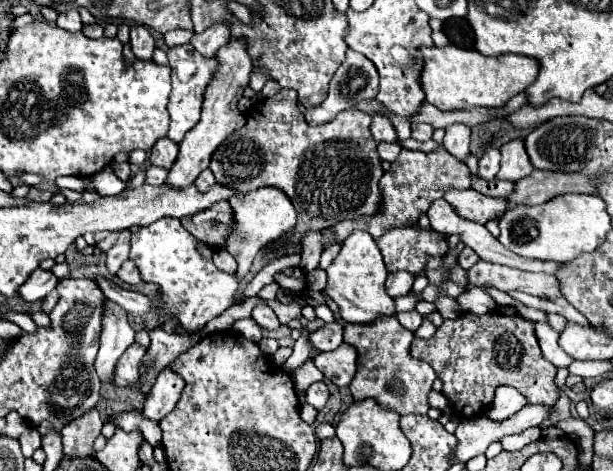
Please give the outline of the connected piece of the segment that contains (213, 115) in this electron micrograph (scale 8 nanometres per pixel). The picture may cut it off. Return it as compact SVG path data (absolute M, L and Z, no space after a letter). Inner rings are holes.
M244 38L232 40L226 46L222 46L222 50L218 50L218 60L220 60L220 68L214 74L214 80L210 82L210 86L206 88L206 96L204 96L204 104L202 104L202 118L186 134L186 138L180 142L178 158L174 162L174 166L170 168L166 184L174 186L174 188L184 188L184 186L192 184L198 178L198 174L204 168L208 168L214 150L218 150L218 146L230 134L234 134L234 130L240 130L246 124L246 116L236 108L244 88L250 82L250 74L252 74L252 68L254 68L252 62L250 62L250 54L246 50Z

